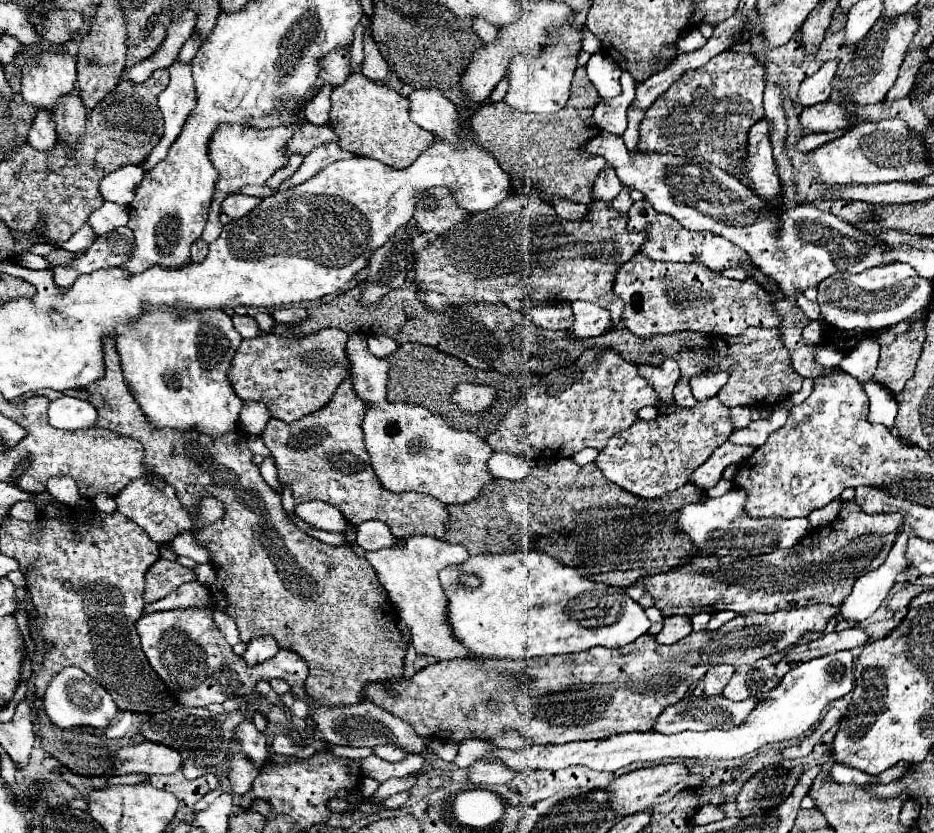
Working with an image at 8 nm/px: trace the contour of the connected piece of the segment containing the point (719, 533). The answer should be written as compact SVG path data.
M738 487L716 499L706 497L702 503L686 505L680 511L678 529L686 531L686 535L698 545L698 549L702 553L732 555L732 557L762 555L762 553L770 553L778 547L788 549L794 543L802 541L812 531L812 525L808 519L782 519L782 517L752 519L746 515L744 503L746 503L746 493Z

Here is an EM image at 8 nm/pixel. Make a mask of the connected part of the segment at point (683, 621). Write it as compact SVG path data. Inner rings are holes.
M666 617L662 631L656 635L656 641L660 645L674 645L678 639L684 639L692 633L690 617Z

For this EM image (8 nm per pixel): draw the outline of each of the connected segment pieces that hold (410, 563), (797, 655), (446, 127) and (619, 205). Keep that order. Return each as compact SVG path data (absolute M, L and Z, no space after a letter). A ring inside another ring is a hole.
M410 537L406 547L402 549L390 547L380 551L368 551L365 558L376 569L378 581L386 589L400 619L408 625L412 645L418 655L432 655L438 661L478 659L476 655L470 655L470 651L466 651L466 647L462 647L458 639L454 639L454 631L450 631L450 623L446 619L446 595L442 593L442 585L438 579L440 569L468 559L466 547L450 545L434 537Z
M844 629L844 631L836 631L836 633L824 633L820 639L806 643L806 645L796 645L788 651L788 659L792 661L810 661L814 657L822 657L828 653L836 653L842 649L856 649L862 647L870 641L870 635L860 629Z
M436 87L416 89L408 95L408 101L410 101L410 119L416 125L450 143L458 141L460 123L456 105L448 101Z
M624 187L624 191L620 191L620 195L612 201L612 207L616 211L628 211L632 207L632 197L630 197L630 187Z

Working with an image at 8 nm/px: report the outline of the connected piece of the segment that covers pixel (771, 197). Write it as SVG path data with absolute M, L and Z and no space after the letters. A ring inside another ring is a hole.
M762 119L758 121L748 135L748 159L744 165L744 173L740 181L756 189L766 201L778 205L780 201L780 181L774 173L774 159L772 159L772 141L770 141L772 121Z

